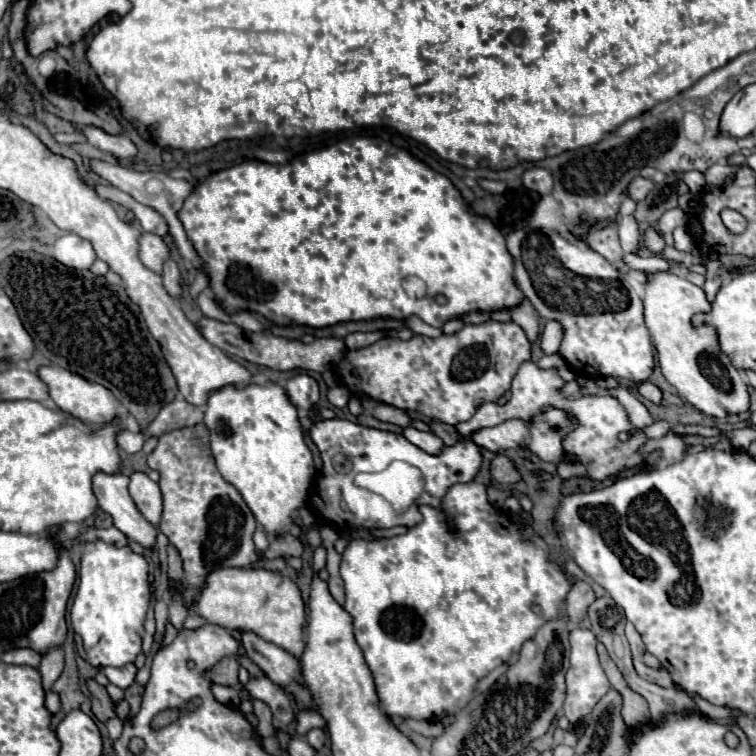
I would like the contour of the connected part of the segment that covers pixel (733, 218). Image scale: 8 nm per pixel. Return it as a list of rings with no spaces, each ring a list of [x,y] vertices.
[[[724,210],[724,212],[722,212],[722,222],[724,222],[726,228],[728,228],[730,232],[734,232],[734,234],[744,232],[744,228],[746,228],[746,220],[744,220],[736,210]]]

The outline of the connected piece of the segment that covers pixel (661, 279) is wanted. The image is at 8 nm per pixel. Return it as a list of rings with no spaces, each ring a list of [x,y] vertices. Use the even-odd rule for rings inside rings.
[[[650,272],[644,284],[644,320],[658,352],[658,364],[664,378],[678,390],[682,398],[692,402],[704,414],[726,418],[750,408],[748,388],[742,372],[736,370],[728,356],[718,348],[714,328],[694,328],[690,318],[698,312],[710,310],[710,302],[700,286],[680,278],[672,272]]]

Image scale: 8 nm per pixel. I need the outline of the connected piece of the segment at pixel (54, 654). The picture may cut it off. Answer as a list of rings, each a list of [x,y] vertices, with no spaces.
[[[60,646],[50,648],[42,660],[40,660],[40,674],[42,674],[42,686],[48,692],[50,686],[54,684],[54,680],[60,676],[64,668],[64,650]]]

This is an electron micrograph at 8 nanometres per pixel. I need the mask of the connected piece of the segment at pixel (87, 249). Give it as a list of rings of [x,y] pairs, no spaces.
[[[66,234],[66,236],[58,238],[56,244],[52,246],[52,250],[54,250],[54,258],[58,262],[62,262],[64,266],[74,268],[74,270],[86,270],[96,260],[96,252],[94,252],[92,244],[76,234]]]

